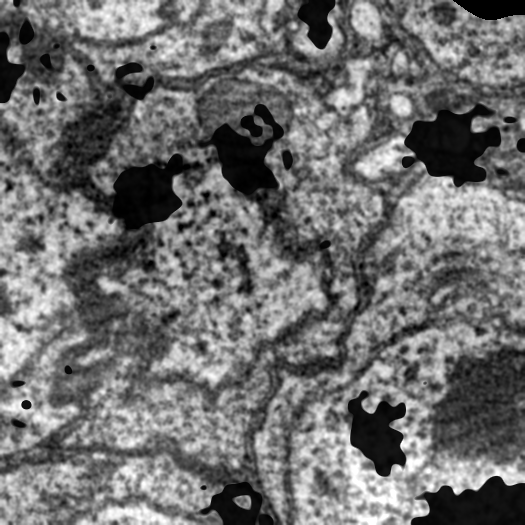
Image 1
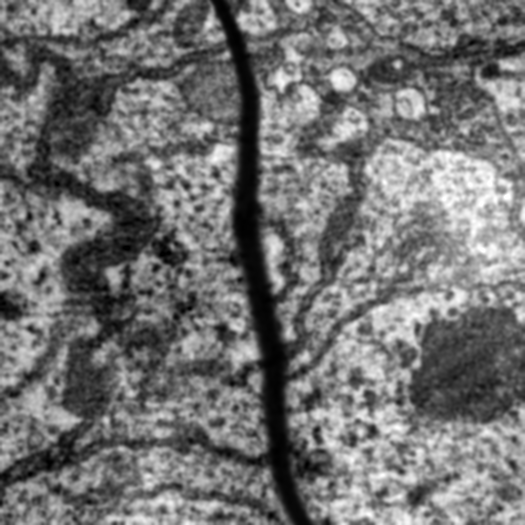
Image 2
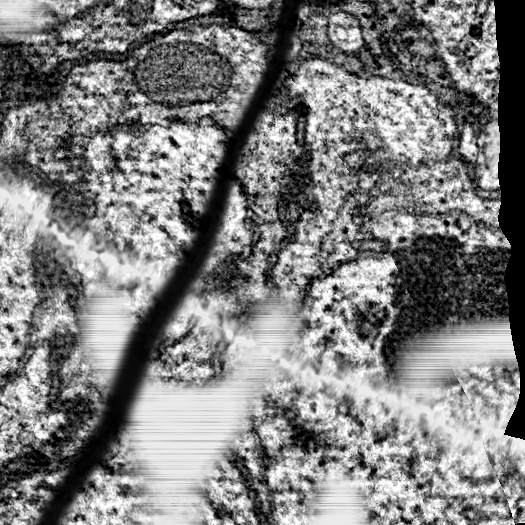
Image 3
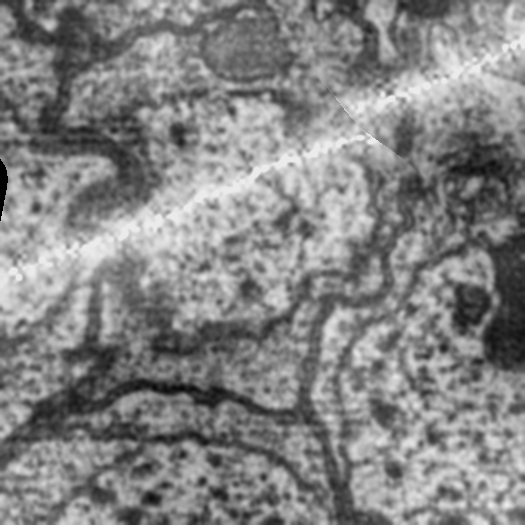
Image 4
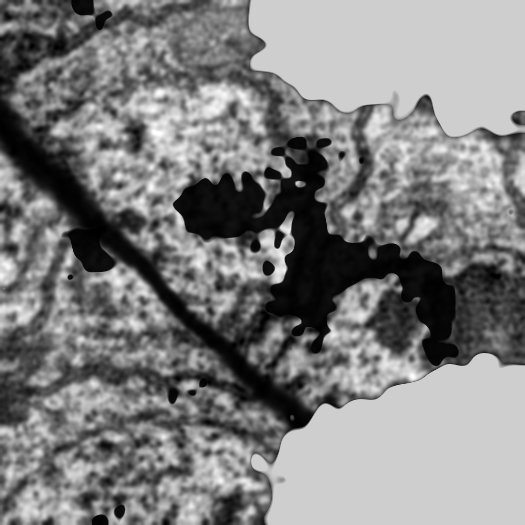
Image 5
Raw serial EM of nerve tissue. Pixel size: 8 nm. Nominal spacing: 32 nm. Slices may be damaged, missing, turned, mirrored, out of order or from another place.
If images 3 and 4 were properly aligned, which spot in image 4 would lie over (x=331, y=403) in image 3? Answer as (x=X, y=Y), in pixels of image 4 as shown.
(x=407, y=379)

